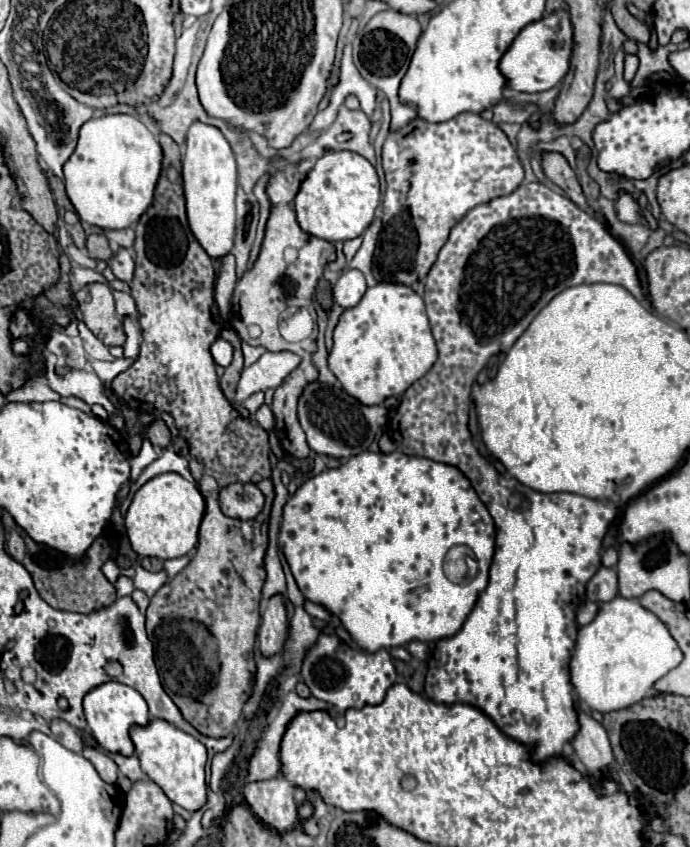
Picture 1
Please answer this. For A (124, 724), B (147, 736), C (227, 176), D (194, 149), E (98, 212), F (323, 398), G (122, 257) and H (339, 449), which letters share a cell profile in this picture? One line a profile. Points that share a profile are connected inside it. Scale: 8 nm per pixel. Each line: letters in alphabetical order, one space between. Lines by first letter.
A
B
C D
E
F H
G

